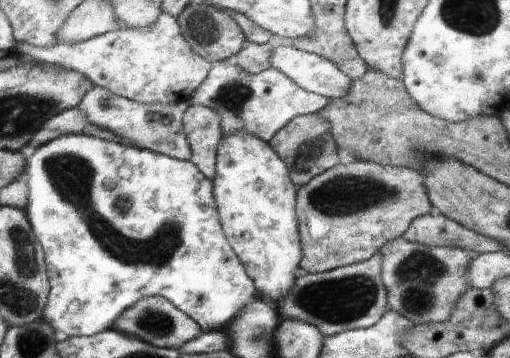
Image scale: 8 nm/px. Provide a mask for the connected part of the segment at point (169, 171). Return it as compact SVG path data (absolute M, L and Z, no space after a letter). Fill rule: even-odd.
M69 134L69 136L61 136L61 138L55 138L51 142L39 146L26 161L26 164L23 175L27 181L27 206L24 211L45 256L50 291L43 309L42 320L53 328L55 340L64 341L71 337L93 336L98 332L103 332L103 330L111 328L113 322L125 310L129 310L135 302L139 302L141 298L151 298L152 296L162 296L170 300L183 314L193 318L203 333L219 332L226 329L239 314L242 314L243 308L247 304L251 304L253 300L259 298L253 280L249 278L241 260L237 258L237 254L233 252L231 245L225 238L214 197L213 183L209 182L209 179L205 178L205 175L191 161L177 160L177 158L171 158L141 147L135 148L135 146L128 144L109 142L95 138L95 136ZM121 168L127 170L125 174L129 174L129 179L125 174L119 174Z

